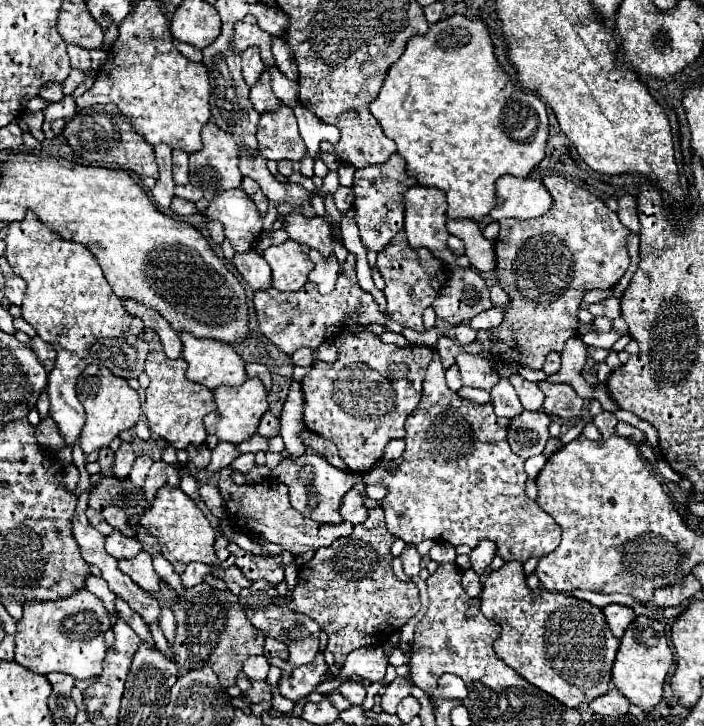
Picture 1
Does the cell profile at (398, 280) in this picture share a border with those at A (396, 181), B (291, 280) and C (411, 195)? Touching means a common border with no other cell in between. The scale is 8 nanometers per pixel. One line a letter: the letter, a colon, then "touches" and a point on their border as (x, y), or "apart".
A: touches (390, 240)
B: apart
C: touches (425, 248)

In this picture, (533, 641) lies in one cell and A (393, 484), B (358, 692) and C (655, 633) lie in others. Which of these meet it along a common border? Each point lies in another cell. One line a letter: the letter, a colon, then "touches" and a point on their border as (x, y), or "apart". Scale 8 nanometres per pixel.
A: touches (514, 560)
B: apart
C: touches (613, 662)

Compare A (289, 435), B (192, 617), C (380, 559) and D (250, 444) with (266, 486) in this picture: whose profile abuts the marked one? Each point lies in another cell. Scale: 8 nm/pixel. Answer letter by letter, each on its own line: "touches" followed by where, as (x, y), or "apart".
A: apart
B: apart
C: touches (335, 539)
D: apart

